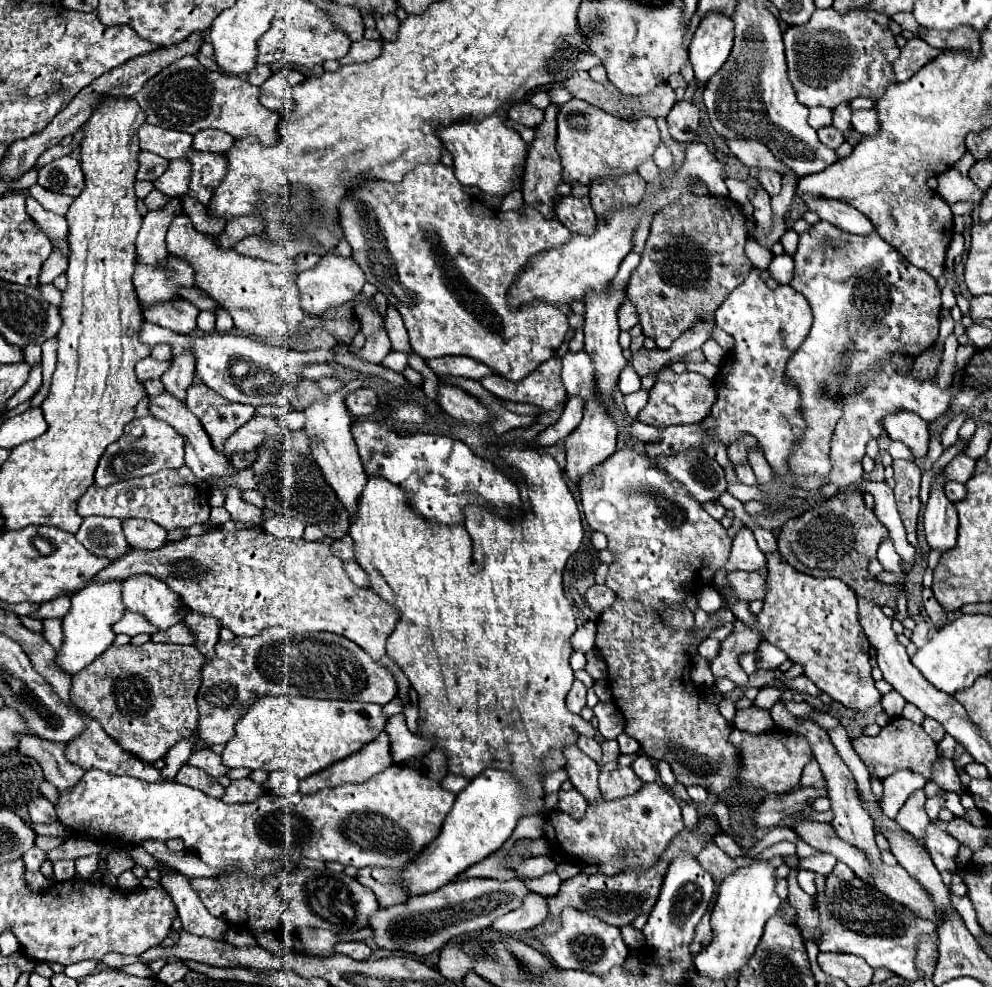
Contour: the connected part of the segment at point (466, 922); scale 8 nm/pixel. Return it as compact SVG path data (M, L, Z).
M470 878L456 880L442 886L436 892L414 896L404 904L378 908L376 914L368 920L368 926L374 930L374 942L378 948L398 950L404 954L428 956L442 948L446 942L462 936L464 932L476 932L490 928L496 918L502 914L520 908L524 896L530 890L520 880L490 880L490 878Z

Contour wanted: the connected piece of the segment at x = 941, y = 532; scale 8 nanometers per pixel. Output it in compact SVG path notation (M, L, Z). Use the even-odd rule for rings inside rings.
M942 472L934 476L930 500L924 512L924 532L926 542L932 550L948 552L956 546L956 530L958 530L958 514L954 504L944 496L944 480Z

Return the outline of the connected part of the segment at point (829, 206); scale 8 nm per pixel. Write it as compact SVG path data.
M802 198L808 210L816 212L820 220L826 220L850 234L868 234L874 230L874 224L850 204L828 198Z

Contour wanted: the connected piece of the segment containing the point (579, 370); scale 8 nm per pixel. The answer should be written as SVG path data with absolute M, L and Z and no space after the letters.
M568 352L562 358L562 380L570 396L578 394L584 400L590 398L596 392L596 372L590 356L584 352Z

